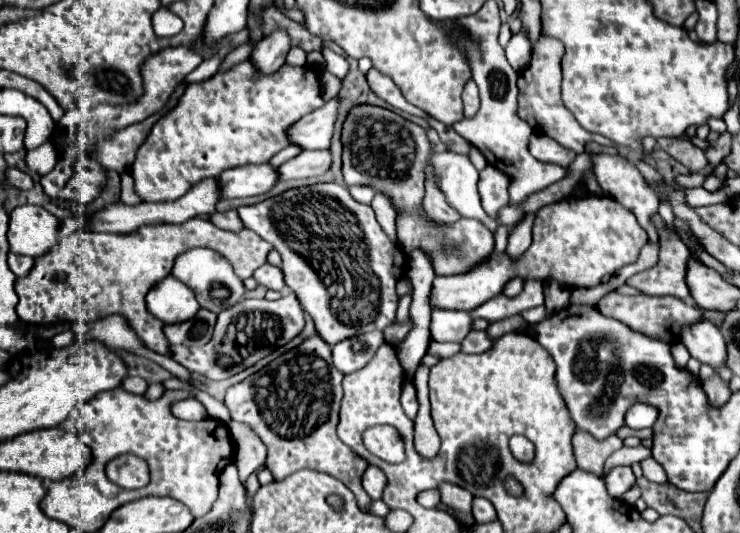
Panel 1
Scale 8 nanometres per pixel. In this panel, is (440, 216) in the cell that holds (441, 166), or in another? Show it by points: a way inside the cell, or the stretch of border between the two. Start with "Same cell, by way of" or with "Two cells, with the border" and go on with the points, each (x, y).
Two cells, with the border (428, 166), (431, 167), (437, 187), (443, 192), (447, 203), (453, 209), (456, 209), (461, 217)

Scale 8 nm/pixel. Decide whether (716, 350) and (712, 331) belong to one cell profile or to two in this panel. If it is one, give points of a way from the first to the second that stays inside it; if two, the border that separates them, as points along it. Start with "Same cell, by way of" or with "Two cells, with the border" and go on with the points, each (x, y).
Same cell, by way of (715, 341)

